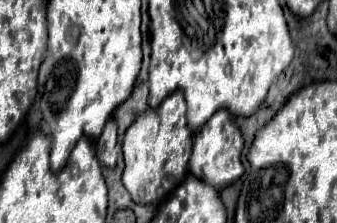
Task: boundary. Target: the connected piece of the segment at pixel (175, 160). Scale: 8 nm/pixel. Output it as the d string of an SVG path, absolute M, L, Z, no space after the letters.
M177 90L169 94L169 98L165 98L159 108L155 110L149 108L145 114L139 114L135 122L127 128L125 140L123 140L123 156L125 156L123 184L137 204L161 204L163 200L167 200L167 194L173 194L175 186L179 186L179 182L183 182L183 178L187 176L187 162L191 156L193 134L187 128L185 112L187 112L187 106L185 106L183 94Z

